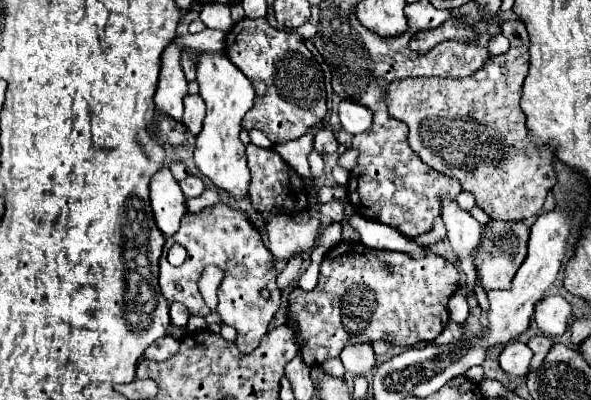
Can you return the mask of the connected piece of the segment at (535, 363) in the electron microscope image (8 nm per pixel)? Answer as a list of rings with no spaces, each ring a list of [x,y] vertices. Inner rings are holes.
[[[540,334],[540,336],[534,336],[534,338],[530,338],[530,350],[534,352],[534,358],[532,358],[532,364],[530,364],[530,370],[534,370],[534,368],[538,368],[540,364],[542,364],[542,360],[546,358],[546,354],[550,352],[550,348],[552,348],[552,338],[550,336],[544,336],[544,334]]]

